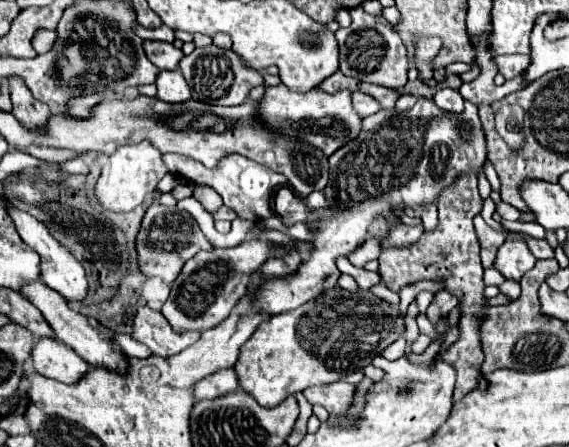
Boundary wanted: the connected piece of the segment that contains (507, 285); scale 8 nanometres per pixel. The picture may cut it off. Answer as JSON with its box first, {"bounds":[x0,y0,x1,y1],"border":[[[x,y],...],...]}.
{"bounds":[500,280,520,300],"border":[[[506,280],[504,284],[500,284],[500,292],[506,296],[512,296],[512,300],[516,300],[520,296],[520,282],[518,280]]]}

